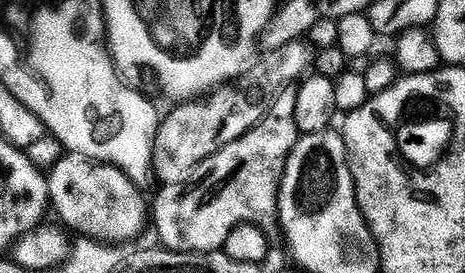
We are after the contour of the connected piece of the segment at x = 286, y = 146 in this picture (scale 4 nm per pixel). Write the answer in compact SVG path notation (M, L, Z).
M287 85L281 88L264 118L252 130L244 133L244 137L232 141L232 145L224 145L224 149L217 151L213 159L205 159L190 176L188 186L186 183L177 183L159 190L160 193L155 197L154 203L152 199L152 227L158 230L158 235L162 238L161 246L165 250L191 253L223 250L228 241L228 233L232 233L232 229L236 229L242 223L256 225L271 241L277 240L276 237L279 238L278 191L282 187L282 178L290 155L300 138L294 120L297 96L297 86Z

